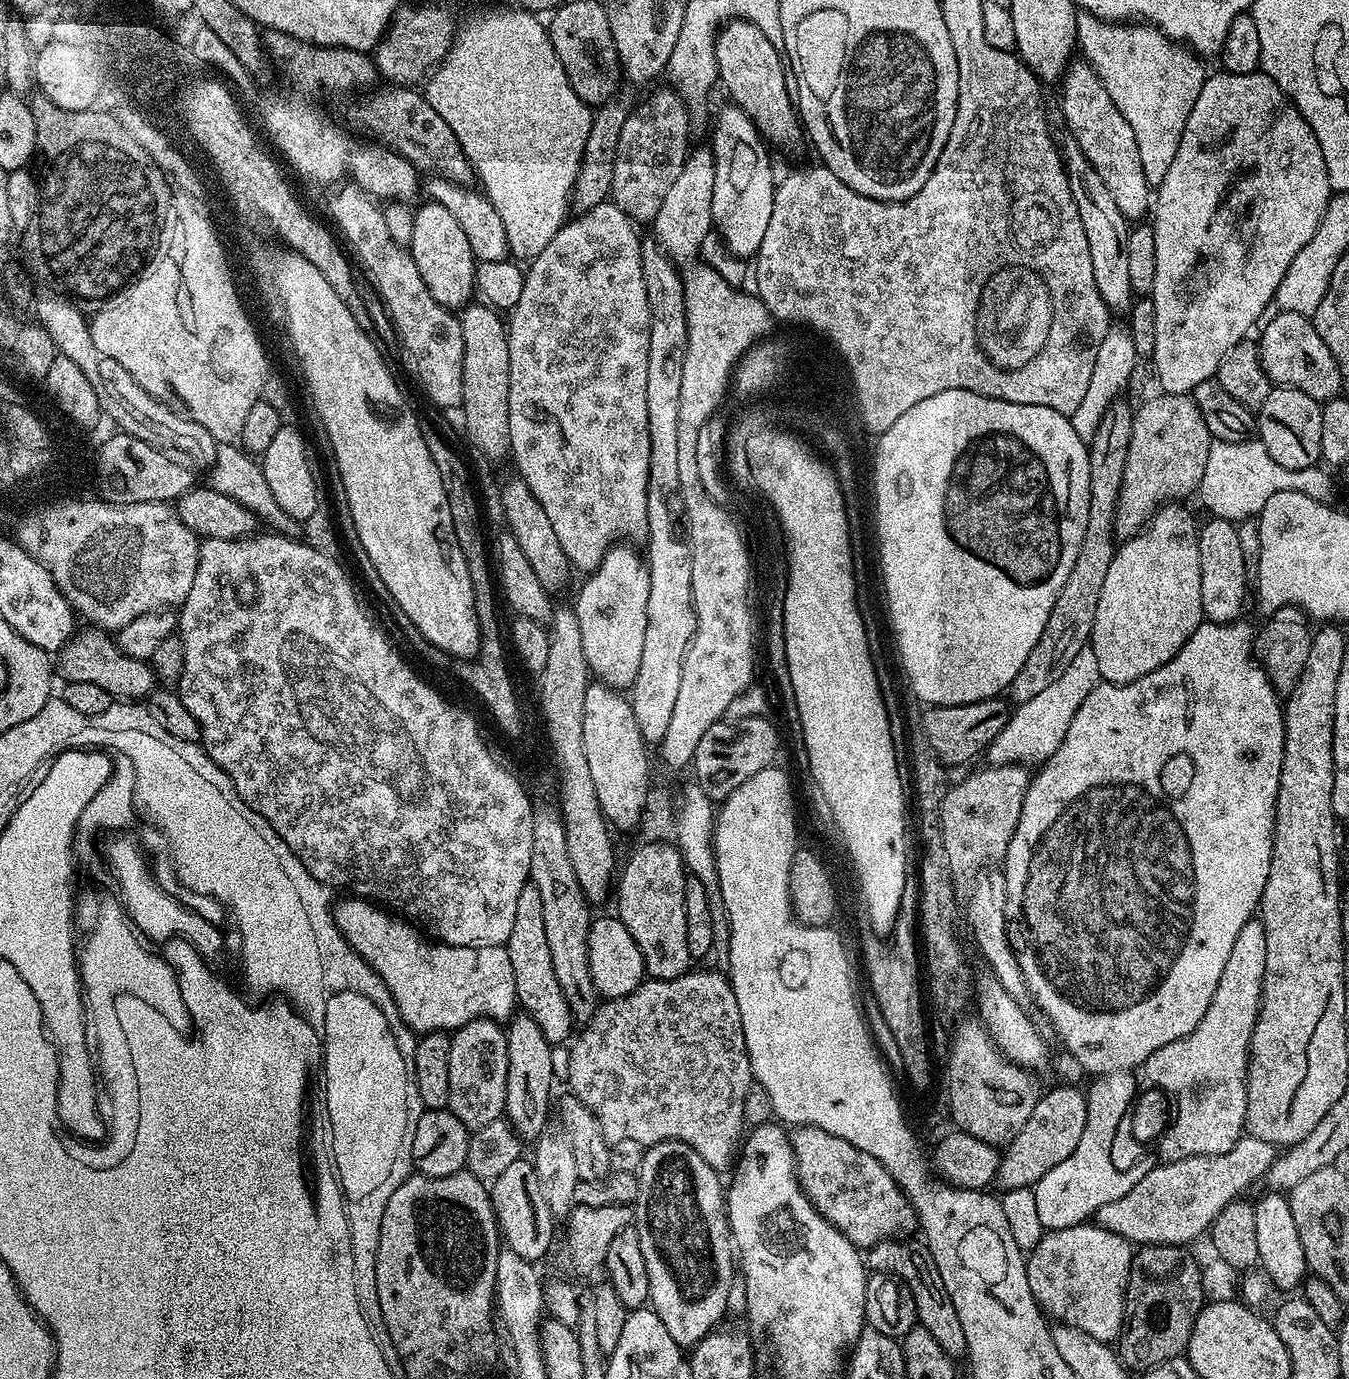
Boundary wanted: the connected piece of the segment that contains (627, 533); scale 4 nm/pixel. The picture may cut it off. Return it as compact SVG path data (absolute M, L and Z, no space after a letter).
M605 202L594 206L590 210L573 215L558 230L558 234L554 234L554 238L550 238L550 243L546 245L546 250L542 250L542 254L538 254L538 258L534 258L527 265L524 272L524 285L522 286L522 298L518 298L518 302L510 310L510 315L506 320L508 329L508 349L510 350L510 460L516 463L515 471L524 479L526 486L530 488L534 494L534 498L538 500L542 506L542 510L546 510L546 518L550 518L554 531L558 533L558 543L561 544L562 550L566 550L566 558L569 565L573 569L581 568L584 574L592 573L596 567L600 565L602 558L608 553L609 548L613 547L617 542L636 542L636 540L645 535L648 530L648 519L646 518L646 498L648 497L648 471L650 470L650 432L648 430L648 415L646 414L646 362L650 354L650 304L646 302L646 282L642 282L642 258L640 257L641 237L636 236L633 221L628 219L622 210L618 210L618 206L611 202Z

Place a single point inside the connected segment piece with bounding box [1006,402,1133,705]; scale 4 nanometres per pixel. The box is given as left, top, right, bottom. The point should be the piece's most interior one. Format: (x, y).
(1069, 629)

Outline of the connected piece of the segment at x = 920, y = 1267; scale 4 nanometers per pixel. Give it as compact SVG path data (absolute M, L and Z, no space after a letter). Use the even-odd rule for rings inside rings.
M916 1238L880 1240L867 1249L867 1267L872 1272L889 1272L891 1276L899 1276L914 1298L919 1327L930 1330L930 1334L934 1334L934 1340L942 1346L942 1350L946 1350L948 1356L963 1357L968 1347L962 1322L958 1322L958 1310L954 1310L954 1302L950 1302L950 1294L942 1282L942 1274L938 1274L938 1266L934 1266L930 1250L919 1239L914 1239Z

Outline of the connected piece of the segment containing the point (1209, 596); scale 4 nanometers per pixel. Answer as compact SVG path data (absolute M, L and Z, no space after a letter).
M1208 518L1199 525L1198 554L1202 566L1202 610L1204 620L1213 624L1230 624L1241 619L1244 595L1249 595L1250 578L1245 571L1238 528L1233 521Z

